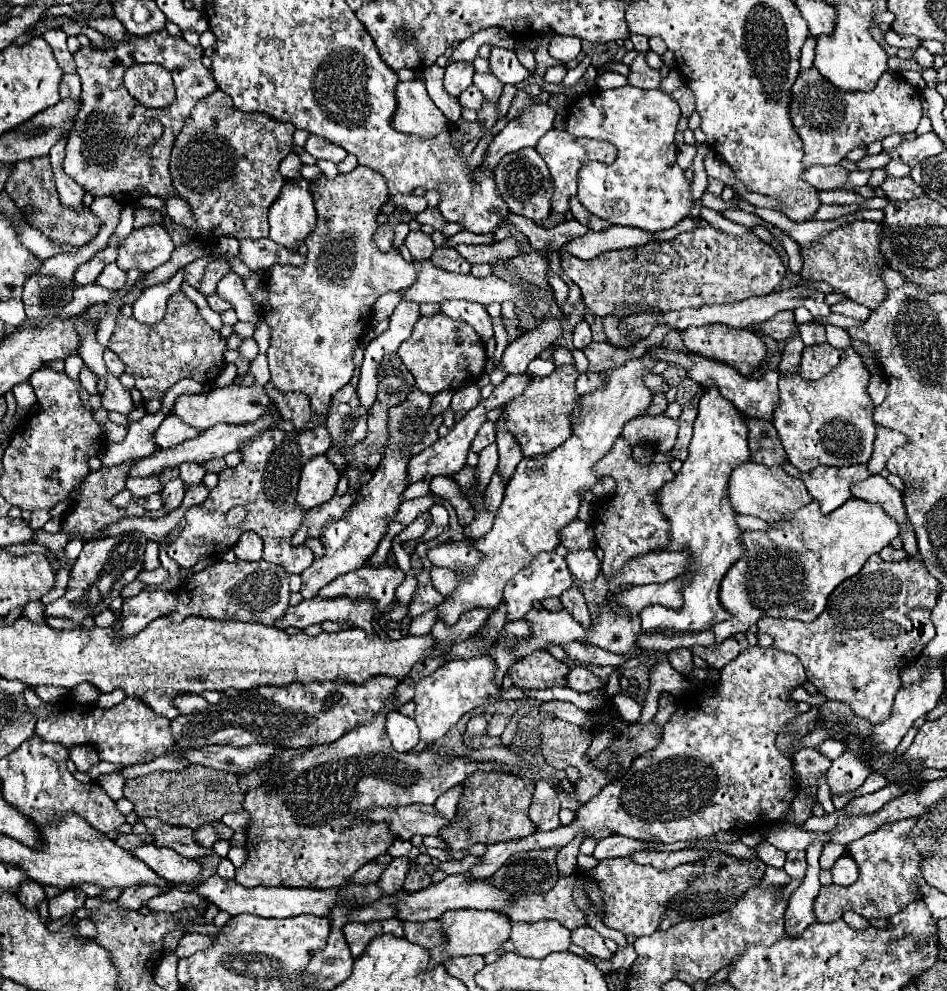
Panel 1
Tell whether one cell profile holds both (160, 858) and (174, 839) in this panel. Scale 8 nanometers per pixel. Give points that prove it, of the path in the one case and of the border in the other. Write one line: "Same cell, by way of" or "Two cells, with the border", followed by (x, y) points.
Two cells, with the border (153, 842), (156, 847), (173, 849), (184, 857), (198, 860)

